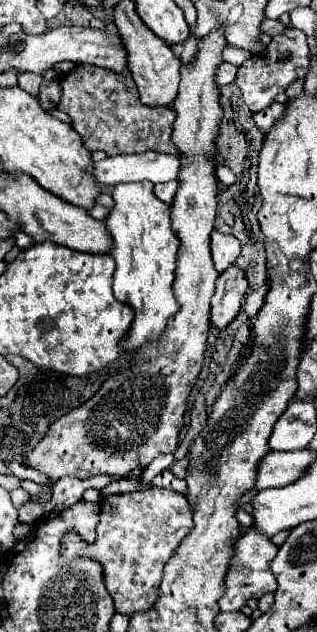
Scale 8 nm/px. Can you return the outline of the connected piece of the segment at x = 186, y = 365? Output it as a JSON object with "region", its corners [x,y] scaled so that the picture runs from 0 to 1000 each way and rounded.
{"region":[[[681,44],[656,57],[625,63],[625,82],[612,95],[593,104],[568,108],[568,146],[549,158],[555,174],[555,193],[543,209],[543,225],[555,228],[574,263],[562,278],[562,304],[543,320],[543,361],[555,364],[555,373],[568,380],[568,399],[562,399],[562,421],[555,421],[555,443],[549,443],[549,462],[555,475],[568,478],[568,494],[536,503],[524,525],[505,532],[505,538],[479,544],[454,544],[454,551],[429,554],[429,576],[379,592],[347,595],[309,623],[259,639],[252,646],[202,655],[183,661],[145,684],[145,690],[126,696],[126,703],[95,715],[82,737],[114,741],[120,747],[139,747],[158,753],[164,763],[177,763],[196,753],[240,753],[240,756],[290,756],[309,750],[385,756],[397,753],[429,734],[467,737],[492,722],[505,718],[543,718],[562,706],[562,684],[580,674],[580,652],[587,636],[606,620],[606,611],[631,592],[637,573],[644,573],[644,554],[650,554],[650,532],[662,519],[662,472],[675,465],[675,446],[688,440],[688,430],[675,424],[669,405],[662,405],[662,370],[675,364],[681,348],[681,326],[688,326],[688,297],[681,297],[681,215],[694,206],[694,187],[707,184],[694,168],[694,139],[681,133],[681,111],[707,98],[700,79],[719,73],[707,47]]]}

